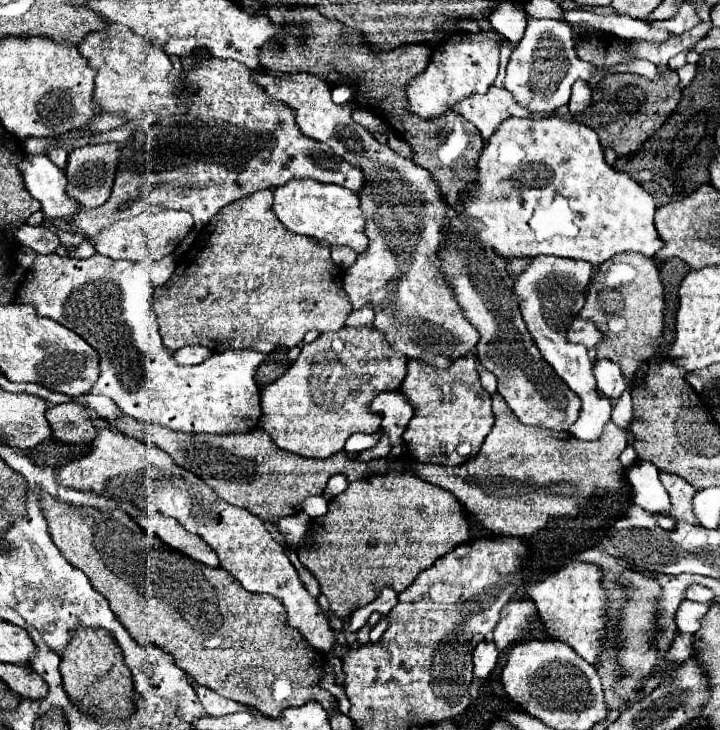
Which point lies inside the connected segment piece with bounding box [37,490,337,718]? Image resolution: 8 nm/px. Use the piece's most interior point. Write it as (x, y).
(240, 644)

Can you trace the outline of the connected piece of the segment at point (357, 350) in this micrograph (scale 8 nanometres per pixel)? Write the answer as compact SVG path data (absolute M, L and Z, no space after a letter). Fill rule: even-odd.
M341 328L337 332L325 332L315 342L301 348L299 358L281 378L263 388L263 418L259 420L259 426L269 432L279 448L287 452L307 458L329 458L335 452L341 452L345 440L355 432L373 434L381 430L381 416L373 414L369 404L377 394L385 390L397 390L401 386L405 378L405 366L407 358L401 352L395 352L385 340L385 334L379 330Z

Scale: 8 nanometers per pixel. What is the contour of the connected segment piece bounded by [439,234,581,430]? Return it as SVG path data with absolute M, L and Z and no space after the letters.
M455 234L441 242L439 258L443 260L443 274L453 288L465 318L481 334L477 358L497 376L497 392L507 400L513 414L529 426L567 430L579 416L581 398L569 390L569 386L555 374L555 370L543 360L539 348L533 344L521 318L519 304L511 294L509 276L501 274L481 248Z

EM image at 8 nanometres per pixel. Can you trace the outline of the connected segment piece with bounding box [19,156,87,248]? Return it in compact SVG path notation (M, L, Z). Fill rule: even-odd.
M27 156L27 158L19 164L19 168L21 168L21 172L23 172L25 186L27 186L29 194L31 194L35 200L41 202L41 212L43 212L43 216L45 216L43 226L45 226L47 230L51 230L53 234L59 236L61 246L65 246L65 248L69 248L69 246L79 246L83 240L87 240L87 236L81 234L81 232L67 232L67 230L61 230L61 228L57 228L57 226L53 224L53 220L59 220L59 218L67 220L67 224L73 224L73 222L69 222L69 220L75 220L73 216L79 212L79 202L73 200L73 198L69 198L69 194L67 194L67 190L65 190L65 188L67 188L67 176L65 176L65 172L63 172L61 168L57 168L47 156Z

